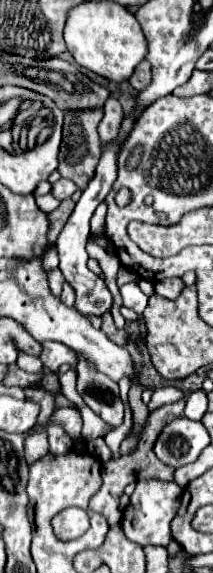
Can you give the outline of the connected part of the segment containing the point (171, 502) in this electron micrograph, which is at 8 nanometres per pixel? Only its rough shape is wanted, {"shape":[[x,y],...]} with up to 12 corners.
{"shape":[[138,481],[120,521],[140,545],[172,541],[176,481]]}

